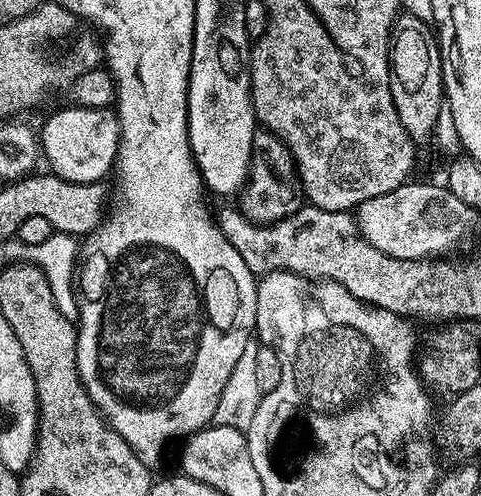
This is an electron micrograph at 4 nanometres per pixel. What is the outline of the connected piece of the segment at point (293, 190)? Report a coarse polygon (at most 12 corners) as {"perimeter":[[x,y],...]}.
{"perimeter":[[253,134],[241,215],[258,226],[303,205],[291,152]]}

